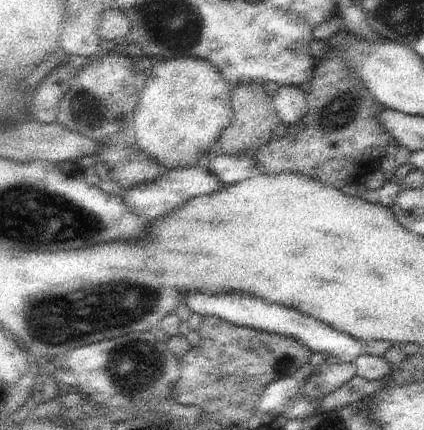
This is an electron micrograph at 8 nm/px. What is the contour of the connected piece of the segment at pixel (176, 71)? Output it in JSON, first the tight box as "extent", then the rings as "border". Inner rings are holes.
{"extent":[134,56,233,169],"border":[[[192,56],[170,57],[156,62],[153,70],[144,78],[134,111],[135,135],[140,148],[162,168],[178,169],[194,167],[204,152],[216,146],[228,130],[233,119],[231,107],[232,86],[222,78],[219,70],[208,60]]]}

